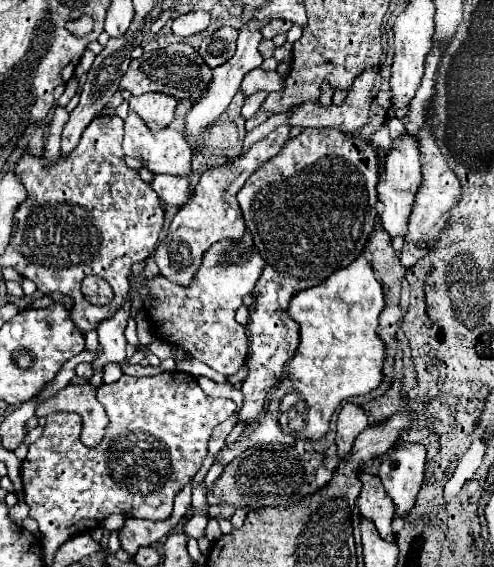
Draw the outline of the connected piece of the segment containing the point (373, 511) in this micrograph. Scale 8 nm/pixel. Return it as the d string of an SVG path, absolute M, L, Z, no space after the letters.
M361 472L359 480L363 482L363 488L361 488L361 494L357 500L361 516L373 520L379 534L385 540L389 540L393 536L391 520L395 518L395 504L391 504L391 498L387 496L387 492L381 486L381 480L377 476Z

